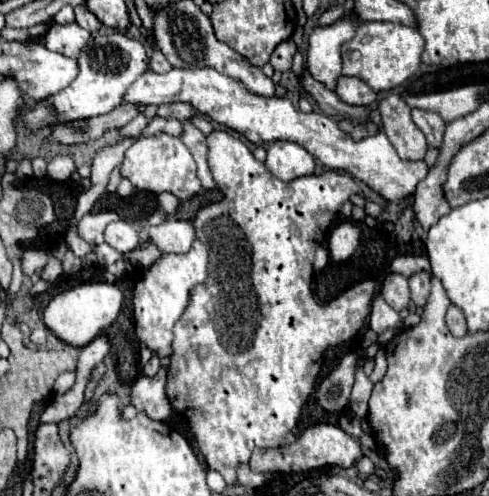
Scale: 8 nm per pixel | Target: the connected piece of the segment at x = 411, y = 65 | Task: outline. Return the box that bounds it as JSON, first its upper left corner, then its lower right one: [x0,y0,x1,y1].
[342,22,424,90]

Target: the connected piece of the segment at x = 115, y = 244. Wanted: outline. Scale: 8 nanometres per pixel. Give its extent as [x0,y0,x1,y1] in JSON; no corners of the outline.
[104,220,138,252]

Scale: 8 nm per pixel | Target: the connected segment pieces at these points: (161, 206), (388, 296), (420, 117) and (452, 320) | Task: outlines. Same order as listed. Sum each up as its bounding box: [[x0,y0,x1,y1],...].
[[158,192,178,216],[380,274,410,312],[412,110,446,150],[446,306,466,338]]

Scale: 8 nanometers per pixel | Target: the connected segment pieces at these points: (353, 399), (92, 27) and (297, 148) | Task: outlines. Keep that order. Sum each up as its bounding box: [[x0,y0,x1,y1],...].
[[350,368,374,418],[76,6,102,32],[266,142,316,182]]

